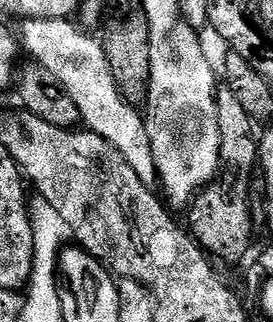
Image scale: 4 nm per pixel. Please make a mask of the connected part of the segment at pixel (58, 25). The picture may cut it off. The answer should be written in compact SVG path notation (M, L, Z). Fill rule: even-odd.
M22 19L19 26L19 43L29 50L36 66L47 69L55 76L55 81L71 93L75 105L79 105L81 123L111 144L118 153L135 169L135 174L143 185L156 188L158 175L151 140L145 127L142 112L124 99L112 76L110 62L107 61L105 44L100 38L92 39L76 22L69 19Z

